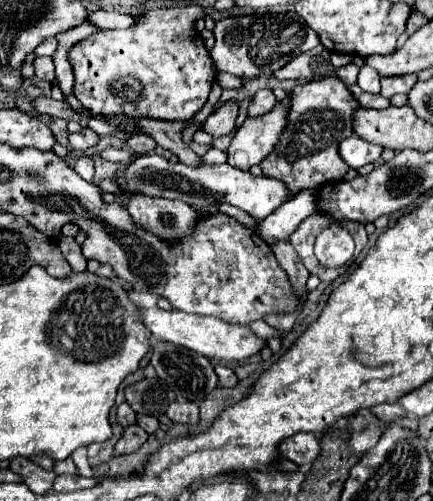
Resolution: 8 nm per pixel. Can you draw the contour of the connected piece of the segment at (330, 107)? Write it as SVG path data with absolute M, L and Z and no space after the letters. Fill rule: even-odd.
M324 77L320 81L294 87L282 101L288 107L290 125L278 137L274 151L260 163L266 177L276 177L288 185L294 193L302 189L314 189L326 183L340 181L350 169L338 153L338 145L344 137L354 133L354 111L360 107L356 97L338 77ZM298 121L298 139L294 137L294 123Z

